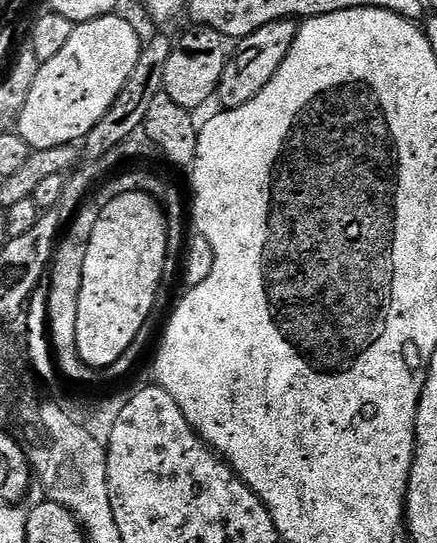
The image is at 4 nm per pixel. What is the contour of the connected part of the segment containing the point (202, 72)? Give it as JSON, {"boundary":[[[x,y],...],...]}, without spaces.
{"boundary":[[[195,26],[191,28],[188,34],[181,35],[174,43],[172,54],[169,56],[168,64],[165,67],[163,90],[173,100],[177,100],[177,104],[181,104],[181,108],[192,112],[198,111],[198,106],[203,106],[211,97],[216,97],[218,88],[223,83],[223,73],[227,71],[229,61],[227,45],[229,45],[227,35],[222,34],[220,30],[212,26]]]}

